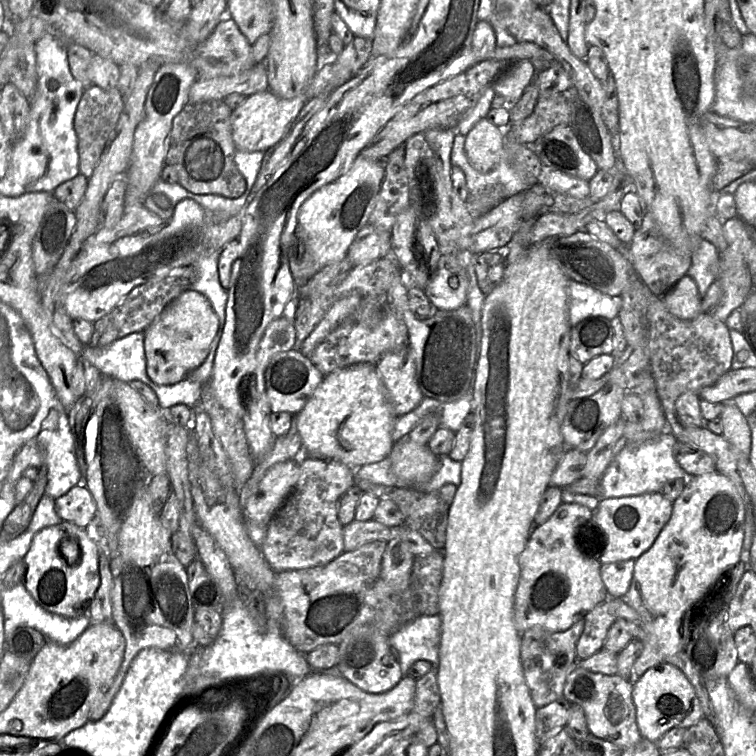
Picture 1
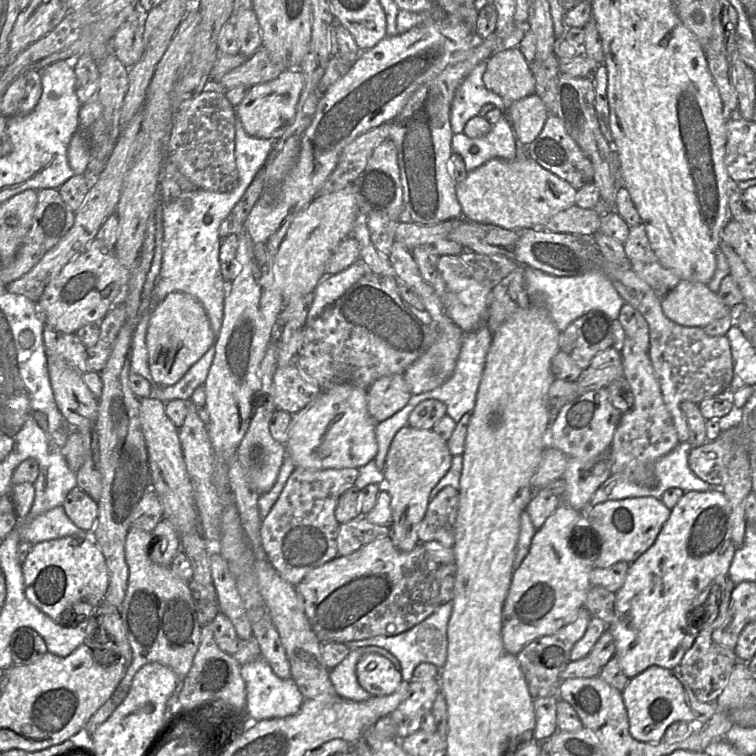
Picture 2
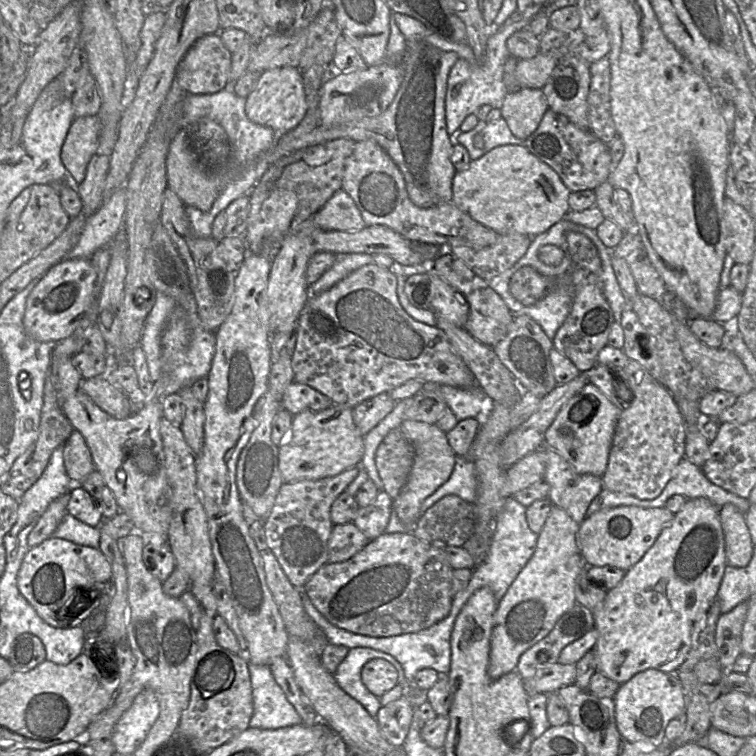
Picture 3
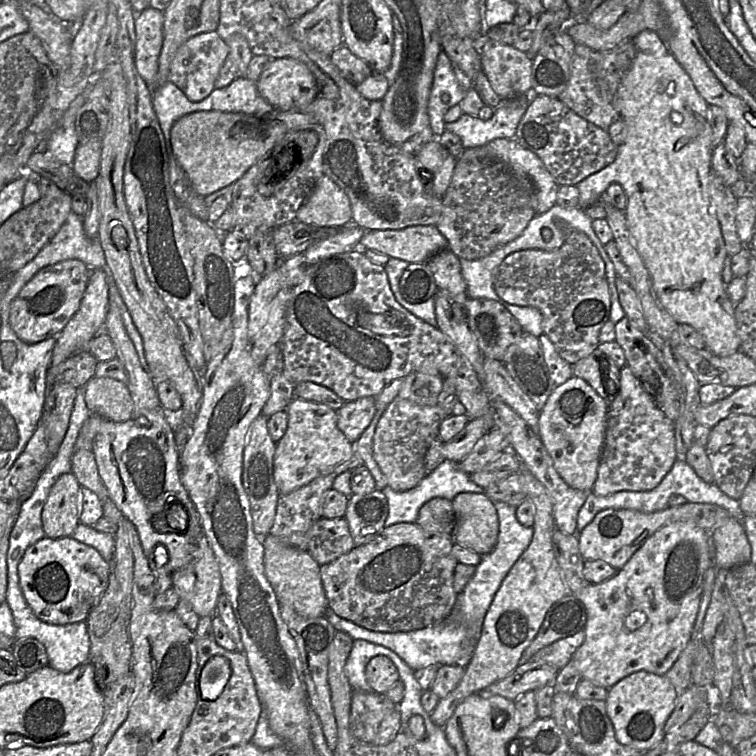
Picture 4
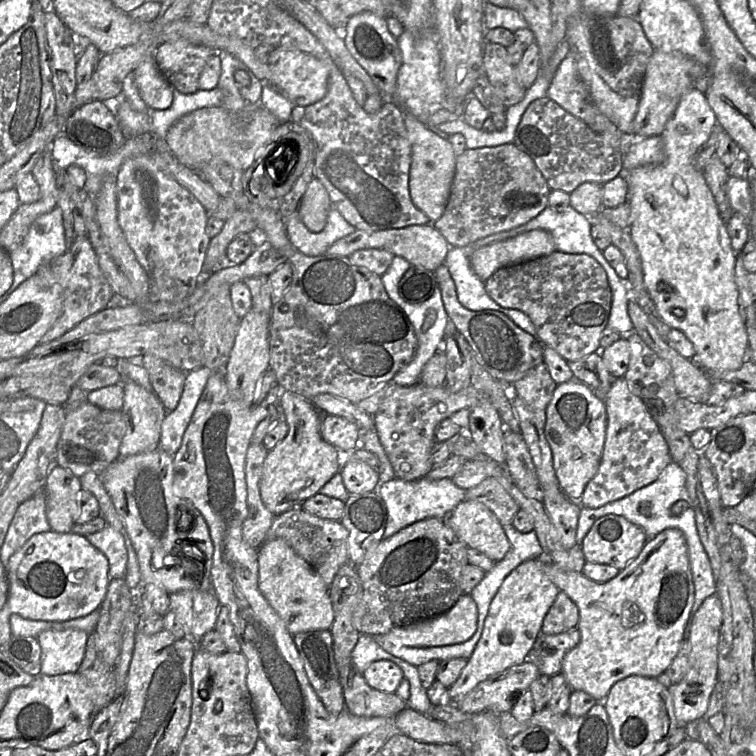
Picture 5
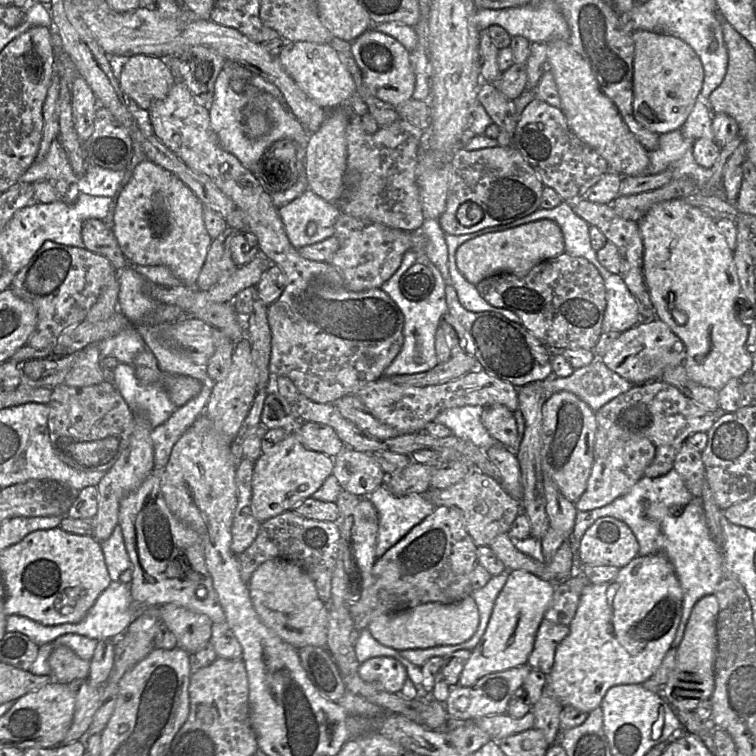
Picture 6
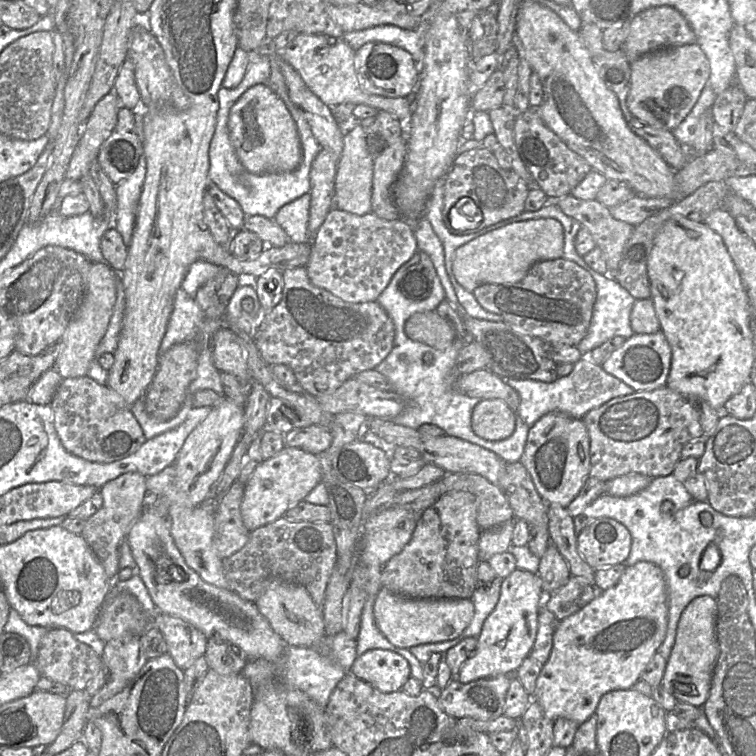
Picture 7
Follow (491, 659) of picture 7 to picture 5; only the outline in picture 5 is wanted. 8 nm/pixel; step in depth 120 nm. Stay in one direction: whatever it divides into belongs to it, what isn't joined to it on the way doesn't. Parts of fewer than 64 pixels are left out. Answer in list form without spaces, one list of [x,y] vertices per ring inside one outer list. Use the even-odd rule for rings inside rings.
[[[530,559],[512,570],[504,579],[496,595],[491,601],[484,622],[483,631],[471,657],[467,660],[456,682],[447,690],[447,701],[457,703],[470,693],[479,683],[490,676],[527,661],[527,655],[536,638],[541,633],[545,615],[558,595],[559,589],[551,582],[543,570],[543,559]]]

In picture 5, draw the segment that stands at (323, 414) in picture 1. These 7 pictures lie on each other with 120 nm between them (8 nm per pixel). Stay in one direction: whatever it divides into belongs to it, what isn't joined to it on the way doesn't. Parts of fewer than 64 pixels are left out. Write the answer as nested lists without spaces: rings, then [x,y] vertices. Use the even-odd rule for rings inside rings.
[[[282,390],[281,404],[288,425],[286,437],[265,458],[260,481],[260,495],[265,507],[279,516],[319,493],[343,464],[342,453],[326,442],[320,433],[322,413],[309,401],[293,392]]]

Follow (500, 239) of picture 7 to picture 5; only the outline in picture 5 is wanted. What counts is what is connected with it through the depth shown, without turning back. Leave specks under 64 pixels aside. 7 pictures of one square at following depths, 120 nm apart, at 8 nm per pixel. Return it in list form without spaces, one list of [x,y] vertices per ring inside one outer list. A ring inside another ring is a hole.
[[[535,229],[479,248],[471,255],[470,264],[485,282],[500,268],[546,256],[555,250],[550,233]]]

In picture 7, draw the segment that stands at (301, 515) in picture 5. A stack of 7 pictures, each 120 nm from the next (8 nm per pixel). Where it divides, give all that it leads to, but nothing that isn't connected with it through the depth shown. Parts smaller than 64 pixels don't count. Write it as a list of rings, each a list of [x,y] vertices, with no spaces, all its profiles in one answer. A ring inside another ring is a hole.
[[[282,516],[250,532],[244,547],[223,559],[229,589],[255,603],[272,581],[303,586],[317,606],[324,603],[329,578],[337,562],[337,547],[329,522],[291,521]]]

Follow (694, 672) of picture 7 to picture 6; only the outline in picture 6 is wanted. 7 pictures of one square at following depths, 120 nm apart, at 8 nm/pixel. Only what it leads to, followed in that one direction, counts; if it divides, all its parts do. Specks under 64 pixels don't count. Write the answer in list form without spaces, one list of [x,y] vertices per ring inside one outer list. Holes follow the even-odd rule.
[[[715,594],[702,597],[693,606],[683,639],[677,649],[674,669],[664,685],[664,699],[672,707],[694,711],[701,702],[711,698],[713,694],[718,611],[719,603]]]

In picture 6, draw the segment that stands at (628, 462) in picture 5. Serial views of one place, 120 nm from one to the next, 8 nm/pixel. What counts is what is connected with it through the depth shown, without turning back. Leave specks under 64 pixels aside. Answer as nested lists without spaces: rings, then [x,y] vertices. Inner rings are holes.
[[[630,437],[627,440],[620,440],[608,456],[595,460],[585,492],[575,502],[576,510],[584,512],[602,508],[626,494],[644,477],[644,472],[652,463],[655,454],[654,444],[645,437]]]

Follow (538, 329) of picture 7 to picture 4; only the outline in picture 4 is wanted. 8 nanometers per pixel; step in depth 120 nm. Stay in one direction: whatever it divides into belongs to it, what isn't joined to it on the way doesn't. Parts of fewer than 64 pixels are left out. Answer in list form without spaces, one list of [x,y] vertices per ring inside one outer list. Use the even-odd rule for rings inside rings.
[[[564,221],[557,222],[557,227],[565,236],[564,244],[559,249],[527,249],[506,256],[495,269],[493,285],[496,294],[505,302],[537,308],[542,314],[543,334],[553,343],[560,357],[574,365],[597,351],[600,331],[609,321],[610,292],[603,260],[590,239]]]

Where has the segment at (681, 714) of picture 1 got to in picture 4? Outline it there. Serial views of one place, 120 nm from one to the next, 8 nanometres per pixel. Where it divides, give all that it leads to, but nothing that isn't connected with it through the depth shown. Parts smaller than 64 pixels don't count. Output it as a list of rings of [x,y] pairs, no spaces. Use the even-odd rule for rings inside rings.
[[[638,671],[623,678],[608,689],[605,700],[607,715],[619,743],[645,752],[665,736],[664,726],[673,712],[679,691],[665,675]]]

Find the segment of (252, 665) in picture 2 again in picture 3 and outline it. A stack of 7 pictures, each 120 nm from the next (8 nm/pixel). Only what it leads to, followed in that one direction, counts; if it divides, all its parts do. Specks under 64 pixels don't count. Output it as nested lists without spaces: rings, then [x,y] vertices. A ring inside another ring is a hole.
[[[248,663],[252,688],[253,714],[249,728],[279,729],[302,724],[267,665]]]

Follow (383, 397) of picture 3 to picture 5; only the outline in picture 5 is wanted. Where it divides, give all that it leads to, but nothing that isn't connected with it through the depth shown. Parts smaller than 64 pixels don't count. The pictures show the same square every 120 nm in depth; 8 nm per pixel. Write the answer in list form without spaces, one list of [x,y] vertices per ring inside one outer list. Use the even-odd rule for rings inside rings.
[[[322,414],[320,433],[326,442],[342,454],[351,452],[359,445],[360,429],[353,422],[340,416]]]

